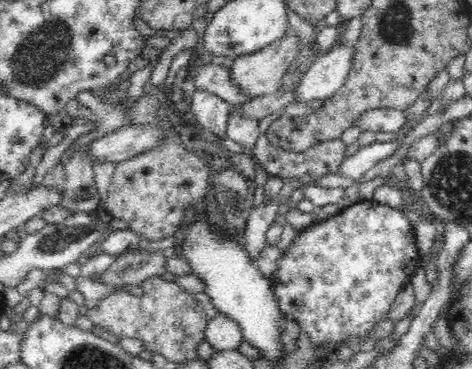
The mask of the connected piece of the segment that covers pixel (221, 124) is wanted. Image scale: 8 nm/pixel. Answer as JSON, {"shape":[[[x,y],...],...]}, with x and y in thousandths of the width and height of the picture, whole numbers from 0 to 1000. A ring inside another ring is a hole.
{"shape":[[[411,244],[405,298],[413,322],[462,379],[479,379],[487,285],[479,271],[453,257],[453,249]]]}

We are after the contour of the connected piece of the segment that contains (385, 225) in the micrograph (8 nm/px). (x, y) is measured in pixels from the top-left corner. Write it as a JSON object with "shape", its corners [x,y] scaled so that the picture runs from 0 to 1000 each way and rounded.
{"shape":[[[771,542],[742,564],[729,564],[729,569],[714,575],[703,591],[695,591],[695,596],[669,599],[657,607],[657,612],[648,612],[642,623],[631,626],[631,645],[627,645],[623,667],[610,672],[610,683],[602,694],[593,688],[587,705],[589,726],[578,740],[572,762],[591,837],[606,854],[606,862],[627,873],[636,894],[653,908],[669,943],[680,949],[680,943],[695,940],[708,949],[725,930],[750,938],[748,919],[769,927],[778,916],[778,905],[792,894],[801,873],[820,867],[822,843],[835,810],[847,786],[858,778],[858,770],[869,764],[881,732],[888,732],[890,707],[886,669],[881,667],[879,615],[873,599],[860,588],[856,569],[826,564],[826,558],[805,553],[797,542]]]}

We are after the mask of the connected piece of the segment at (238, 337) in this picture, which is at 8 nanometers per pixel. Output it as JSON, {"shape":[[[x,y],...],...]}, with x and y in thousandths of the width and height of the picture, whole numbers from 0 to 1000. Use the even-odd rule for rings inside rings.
{"shape":[[[466,848],[441,873],[439,927],[458,951],[500,949],[519,927],[513,886],[496,859]]]}

